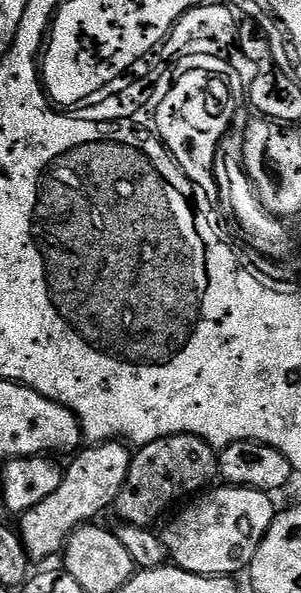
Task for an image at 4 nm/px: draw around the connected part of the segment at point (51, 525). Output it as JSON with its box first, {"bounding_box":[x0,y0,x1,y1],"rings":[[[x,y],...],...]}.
{"bounding_box":[17,439,132,559],"rings":[[[119,439],[91,443],[80,448],[70,458],[71,466],[66,466],[61,487],[57,487],[57,491],[49,495],[49,499],[41,499],[37,507],[22,514],[20,521],[23,522],[17,525],[17,532],[23,539],[23,546],[27,548],[27,556],[38,559],[51,557],[55,552],[56,556],[80,525],[94,522],[98,518],[95,516],[106,509],[108,512],[121,495],[125,479],[129,479],[132,456],[132,450]]]}

